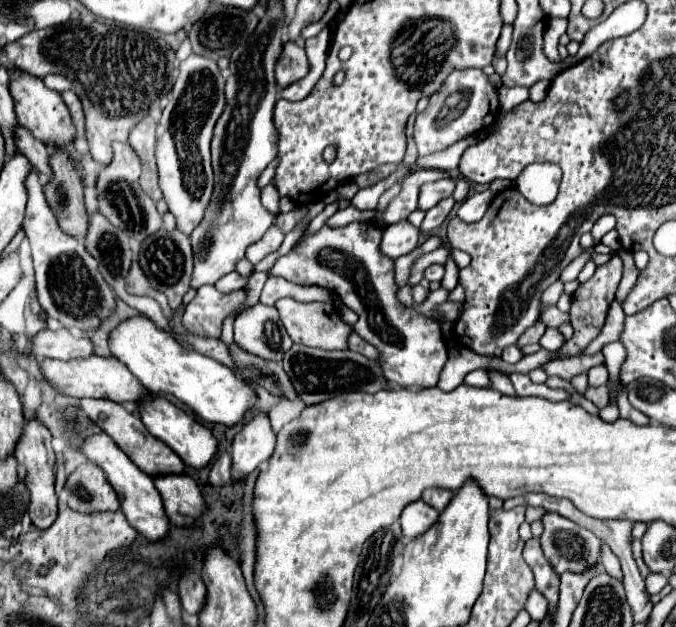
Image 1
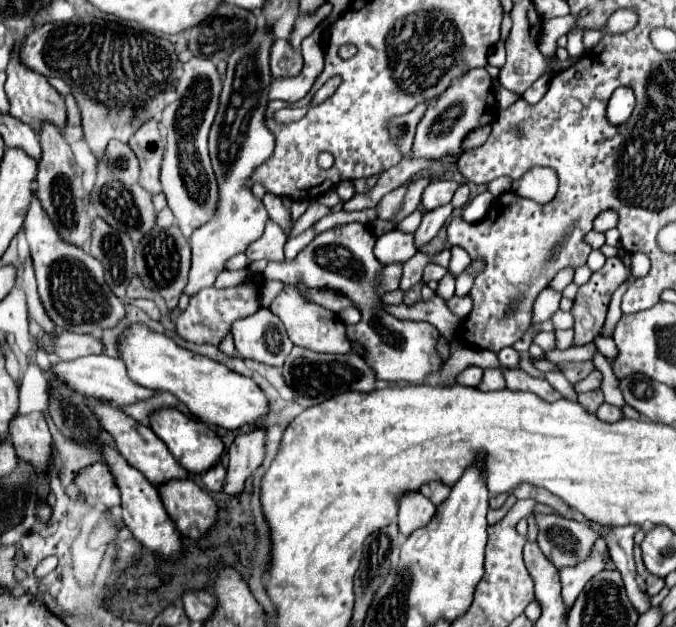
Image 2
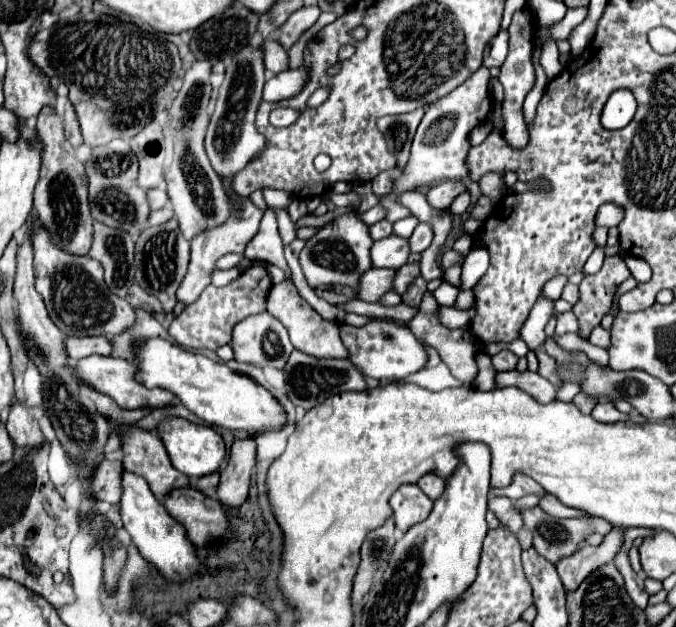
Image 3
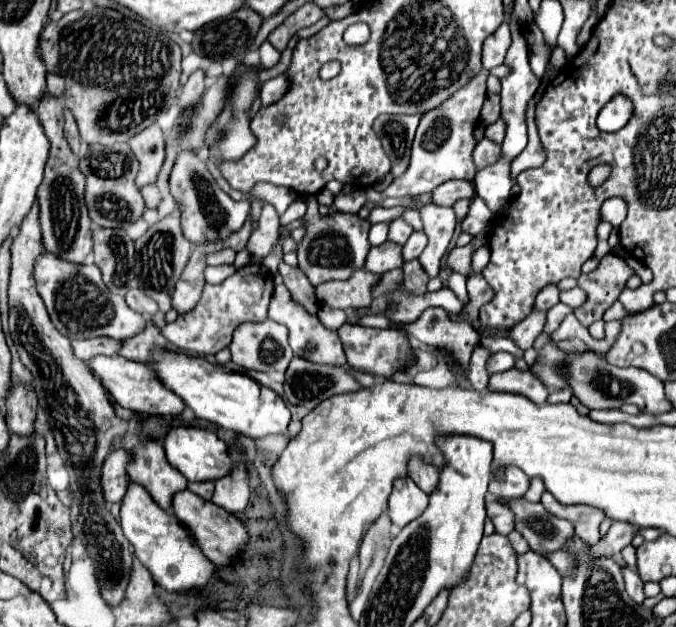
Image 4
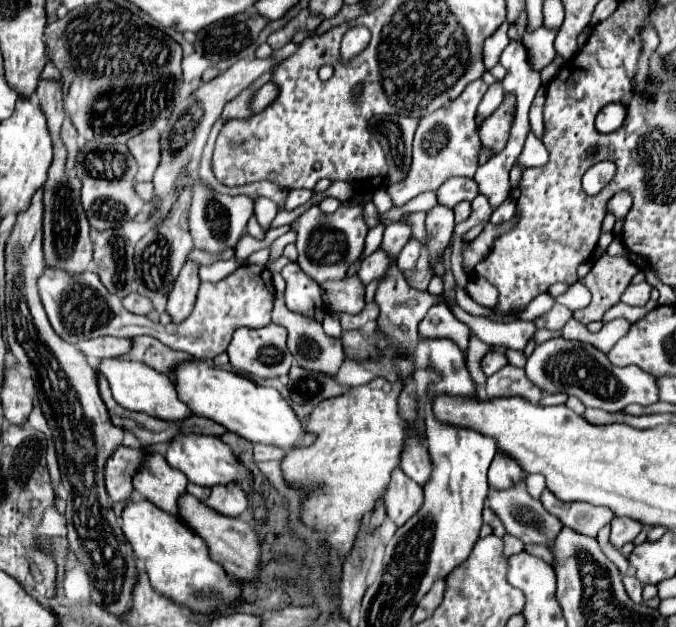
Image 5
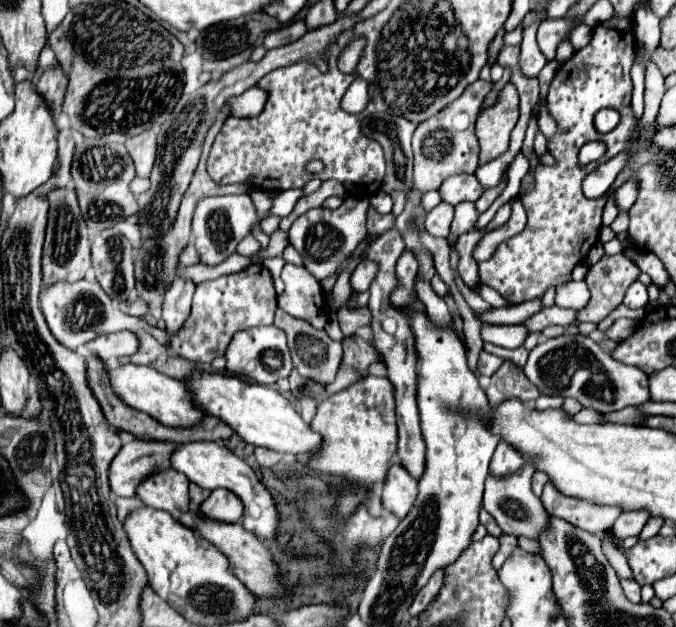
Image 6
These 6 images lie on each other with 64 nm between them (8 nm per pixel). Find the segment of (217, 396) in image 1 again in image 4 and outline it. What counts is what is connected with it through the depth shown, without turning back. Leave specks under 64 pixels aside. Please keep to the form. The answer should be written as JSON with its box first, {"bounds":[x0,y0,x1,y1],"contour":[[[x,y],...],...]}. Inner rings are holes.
{"bounds":[150,350,292,440],"contour":[[[156,350],[154,356],[156,358],[150,364],[150,368],[156,370],[158,378],[166,384],[166,388],[176,392],[198,418],[214,422],[220,428],[234,430],[236,434],[244,434],[252,440],[272,434],[282,434],[288,440],[292,438],[288,432],[292,414],[286,402],[274,390],[260,386],[246,374],[230,372],[224,366],[210,364],[202,356],[186,356],[160,350]]]}

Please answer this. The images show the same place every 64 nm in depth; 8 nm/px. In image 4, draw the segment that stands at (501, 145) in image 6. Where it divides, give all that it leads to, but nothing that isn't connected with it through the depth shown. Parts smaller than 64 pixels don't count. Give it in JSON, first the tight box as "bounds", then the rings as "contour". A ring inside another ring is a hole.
{"bounds":[484,118,506,144],"contour":[[[498,118],[494,124],[486,126],[486,132],[484,132],[484,138],[492,140],[494,144],[502,144],[504,142],[504,132],[506,132],[506,124],[502,118]]]}

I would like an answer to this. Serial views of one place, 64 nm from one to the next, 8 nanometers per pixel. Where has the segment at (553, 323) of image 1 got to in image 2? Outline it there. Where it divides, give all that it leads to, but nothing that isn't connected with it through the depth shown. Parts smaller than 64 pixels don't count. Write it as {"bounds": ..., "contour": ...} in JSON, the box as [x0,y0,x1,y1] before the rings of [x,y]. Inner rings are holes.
{"bounds":[552,310,574,330],"contour":[[[558,310],[558,312],[552,316],[552,322],[554,322],[554,328],[556,328],[556,330],[574,328],[574,316],[572,316],[572,312],[562,312],[562,310]]]}

